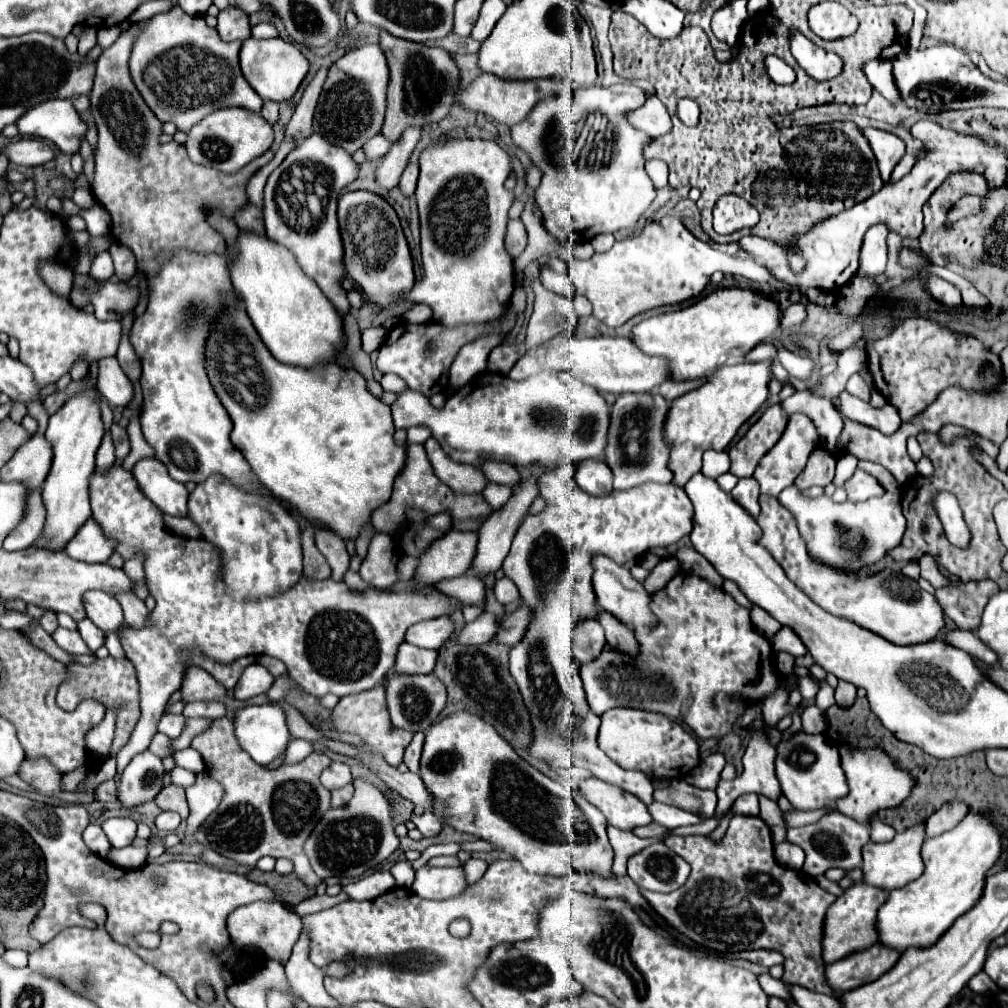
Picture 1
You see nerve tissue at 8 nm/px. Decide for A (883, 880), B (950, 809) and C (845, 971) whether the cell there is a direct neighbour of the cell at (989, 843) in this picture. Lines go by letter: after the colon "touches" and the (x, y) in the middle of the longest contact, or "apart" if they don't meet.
A: touches (920, 874)
B: touches (950, 828)
C: touches (889, 947)

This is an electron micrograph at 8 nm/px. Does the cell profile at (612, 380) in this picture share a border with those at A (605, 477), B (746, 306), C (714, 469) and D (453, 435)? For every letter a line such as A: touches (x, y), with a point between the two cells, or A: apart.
A: apart
B: touches (652, 355)
C: apart
D: touches (578, 378)

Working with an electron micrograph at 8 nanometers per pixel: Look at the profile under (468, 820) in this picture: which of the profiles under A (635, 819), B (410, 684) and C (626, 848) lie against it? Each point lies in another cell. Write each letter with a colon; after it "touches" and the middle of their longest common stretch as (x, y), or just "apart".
A: touches (603, 815)
B: touches (431, 725)
C: touches (611, 848)

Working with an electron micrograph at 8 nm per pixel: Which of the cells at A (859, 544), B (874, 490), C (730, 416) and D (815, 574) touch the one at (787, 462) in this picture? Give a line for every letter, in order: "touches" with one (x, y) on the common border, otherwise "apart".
A: touches (785, 488)
B: apart
C: apart
D: touches (769, 495)

